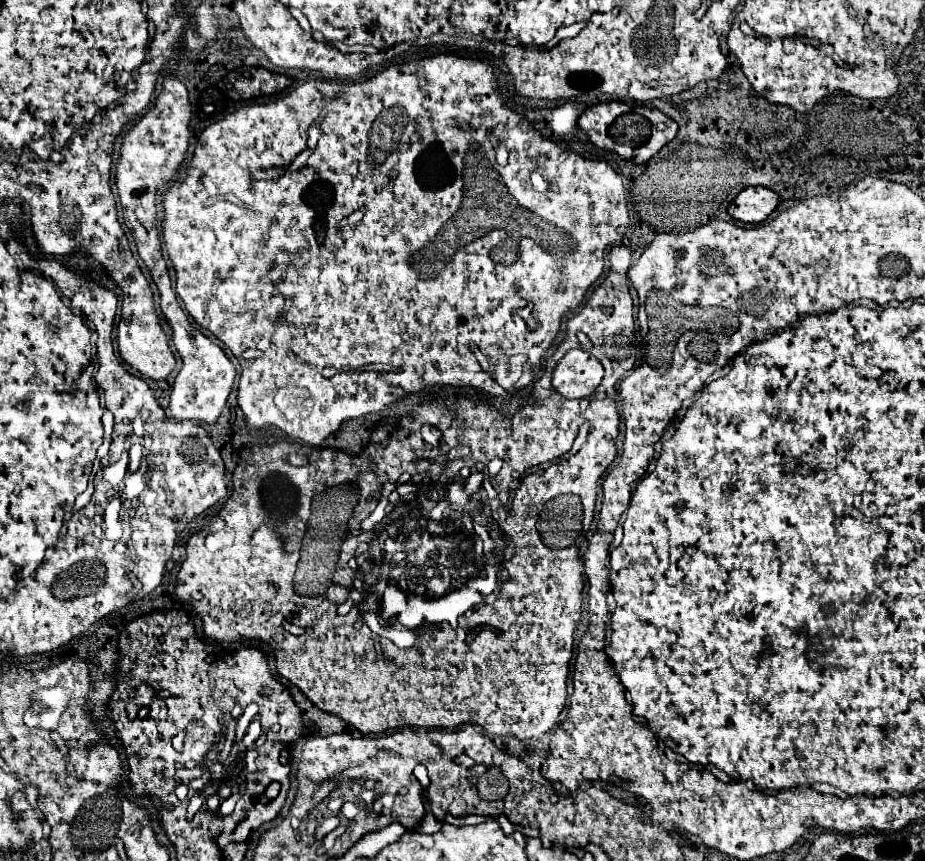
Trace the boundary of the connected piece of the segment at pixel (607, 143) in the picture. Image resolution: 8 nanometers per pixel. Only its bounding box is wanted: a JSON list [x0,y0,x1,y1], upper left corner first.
[579,101,677,163]

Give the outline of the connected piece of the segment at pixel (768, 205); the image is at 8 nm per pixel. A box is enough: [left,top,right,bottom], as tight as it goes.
[729,187,777,223]

